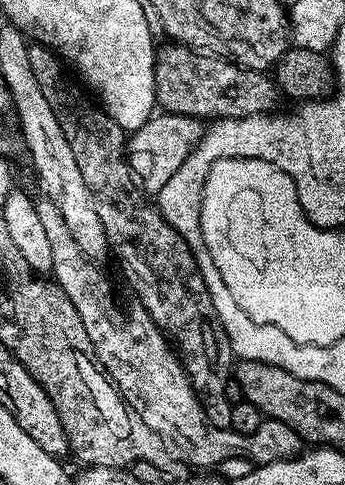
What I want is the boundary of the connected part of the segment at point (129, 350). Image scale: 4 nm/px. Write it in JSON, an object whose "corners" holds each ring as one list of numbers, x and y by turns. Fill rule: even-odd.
{"corners":[[48,197,36,199,39,218,43,220,43,228,47,231,47,237,51,243,51,258,53,260,52,277,55,279,61,291,75,304,75,310,79,312,79,318,83,320,83,328,87,328,87,336,91,336,94,355,106,375,111,379,114,386,125,399,130,410,137,414,160,438,166,443,177,445,176,453,186,458,193,466,211,466,217,468,221,462,231,457,253,458,255,452,249,446,259,440,257,434,236,434,231,429,215,428,205,415,205,409,201,407,201,401,197,398,195,388,191,384,189,374,185,370,181,356,171,345,167,335,157,327,155,320,151,318,140,304,133,304,129,314,124,314,117,307,113,299,113,286,109,278,93,262,85,262,86,251,75,244,71,236,71,228,67,228,67,220,59,212,57,205]]}

